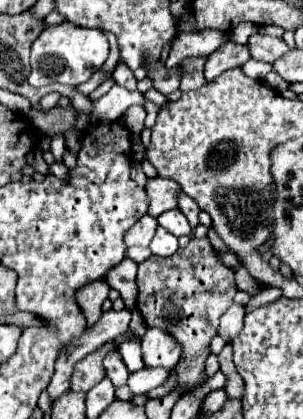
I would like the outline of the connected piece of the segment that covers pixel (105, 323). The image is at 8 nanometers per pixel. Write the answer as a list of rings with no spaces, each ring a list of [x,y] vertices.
[[[107,311],[101,315],[99,323],[91,329],[85,329],[85,335],[73,339],[65,351],[61,351],[61,359],[57,359],[55,375],[47,387],[49,397],[61,397],[65,391],[69,391],[69,377],[73,373],[73,367],[77,361],[81,361],[85,355],[97,351],[97,347],[103,347],[107,341],[117,339],[129,329],[131,311]]]

